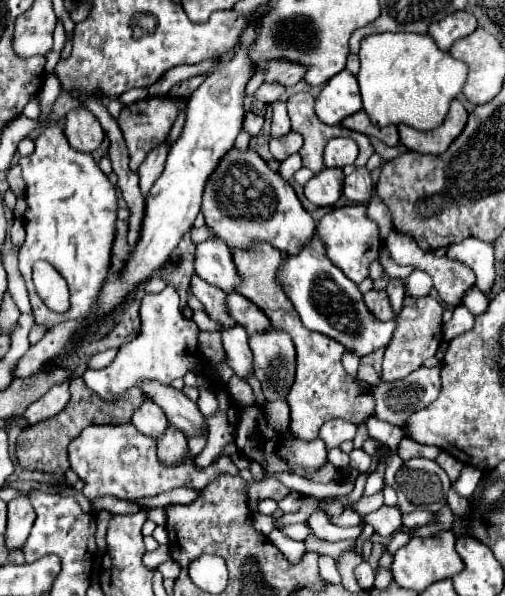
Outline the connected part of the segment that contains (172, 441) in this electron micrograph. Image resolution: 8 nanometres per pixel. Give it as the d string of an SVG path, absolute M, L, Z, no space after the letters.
M168 424L166 434L162 434L162 438L158 438L156 444L158 444L158 458L164 464L178 464L188 448L186 436L172 424Z

